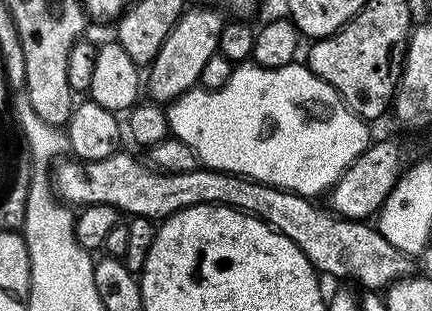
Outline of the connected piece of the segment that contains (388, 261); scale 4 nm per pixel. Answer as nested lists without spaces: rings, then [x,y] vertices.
[[[116,152],[105,160],[80,162],[59,160],[53,166],[53,189],[62,201],[75,208],[93,204],[109,204],[131,218],[162,220],[171,214],[194,206],[228,206],[243,210],[269,223],[277,232],[289,236],[320,275],[352,278],[367,292],[383,292],[394,282],[416,273],[416,259],[401,252],[381,236],[374,225],[354,218],[340,218],[330,209],[322,210],[312,199],[296,194],[294,190],[278,190],[264,182],[243,178],[220,170],[197,168],[193,172],[170,174],[134,158],[131,154]]]

